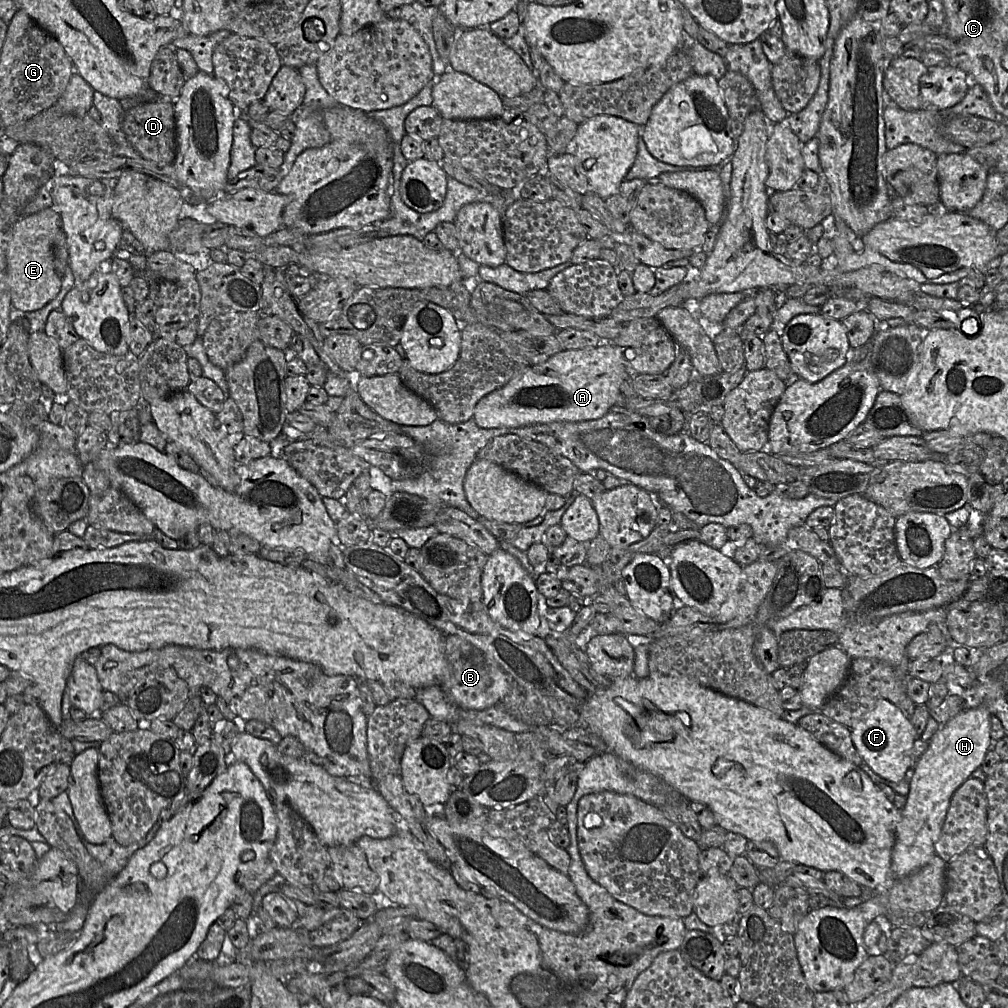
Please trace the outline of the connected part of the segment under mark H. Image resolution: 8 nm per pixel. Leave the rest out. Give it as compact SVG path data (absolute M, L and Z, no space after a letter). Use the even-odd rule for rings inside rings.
M985 707L964 709L939 730L929 741L928 749L918 761L910 783L907 802L901 810L892 850L893 878L905 877L927 864L936 855L938 841L955 791L980 767L989 750L994 750L991 738L991 713Z

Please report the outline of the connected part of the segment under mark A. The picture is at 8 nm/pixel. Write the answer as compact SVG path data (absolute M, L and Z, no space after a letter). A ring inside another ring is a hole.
M603 342L593 348L561 351L541 364L526 366L506 385L480 399L473 419L479 427L492 429L601 418L622 399L620 385L631 378L623 350Z

